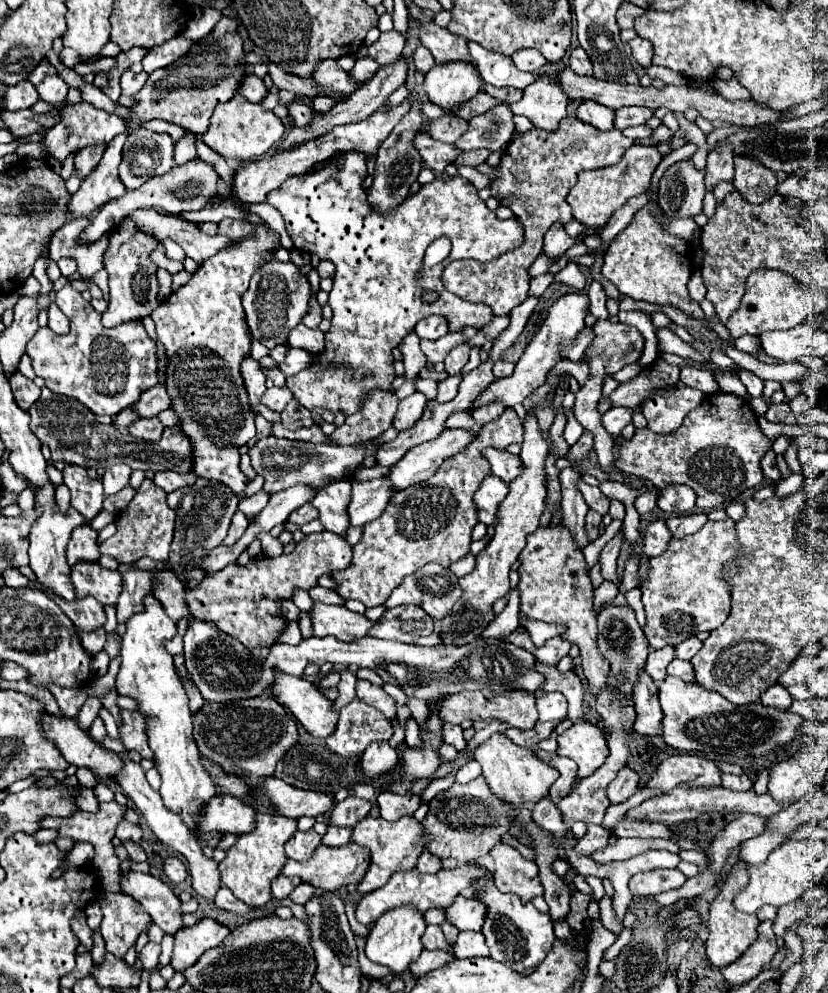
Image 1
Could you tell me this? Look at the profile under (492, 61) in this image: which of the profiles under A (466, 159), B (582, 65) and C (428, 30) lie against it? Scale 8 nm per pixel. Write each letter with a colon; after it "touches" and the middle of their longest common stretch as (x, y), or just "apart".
A: apart
B: apart
C: touches (471, 54)

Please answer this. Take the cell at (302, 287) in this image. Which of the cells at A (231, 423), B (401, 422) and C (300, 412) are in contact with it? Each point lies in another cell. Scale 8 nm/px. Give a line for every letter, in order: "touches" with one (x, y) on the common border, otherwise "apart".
A: touches (245, 291)
B: apart
C: apart

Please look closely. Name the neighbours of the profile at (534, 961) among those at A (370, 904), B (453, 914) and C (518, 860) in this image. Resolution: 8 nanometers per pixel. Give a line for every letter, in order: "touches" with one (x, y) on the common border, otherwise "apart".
A: touches (480, 879)
B: touches (486, 906)
C: touches (507, 893)

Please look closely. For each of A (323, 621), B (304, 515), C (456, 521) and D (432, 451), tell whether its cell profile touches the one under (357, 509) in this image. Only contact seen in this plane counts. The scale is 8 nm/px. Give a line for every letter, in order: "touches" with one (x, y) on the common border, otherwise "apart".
A: apart
B: apart
C: touches (382, 511)
D: touches (390, 482)

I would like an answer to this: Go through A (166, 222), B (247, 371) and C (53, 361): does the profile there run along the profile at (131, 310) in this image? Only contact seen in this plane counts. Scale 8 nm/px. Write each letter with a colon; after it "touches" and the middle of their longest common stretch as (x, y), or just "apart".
A: touches (144, 229)
B: apart
C: touches (116, 325)

